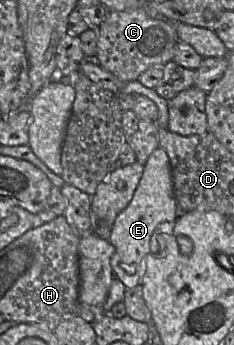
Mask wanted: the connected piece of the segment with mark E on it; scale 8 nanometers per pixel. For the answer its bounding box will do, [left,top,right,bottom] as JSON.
[109,147,176,288]

